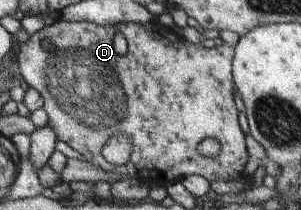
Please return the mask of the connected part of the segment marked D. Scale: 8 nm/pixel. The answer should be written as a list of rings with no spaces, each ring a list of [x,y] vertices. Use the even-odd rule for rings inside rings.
[[[59,18],[54,24],[34,33],[24,45],[19,46],[16,56],[23,79],[29,86],[39,90],[43,98],[46,99],[45,110],[49,115],[49,124],[51,129],[55,129],[59,141],[67,143],[80,153],[87,162],[102,168],[104,171],[117,172],[123,177],[138,176],[141,171],[151,171],[151,175],[153,173],[157,175],[157,171],[159,171],[159,179],[167,181],[168,184],[175,184],[176,182],[181,183],[185,178],[193,175],[203,176],[209,182],[237,180],[241,178],[241,174],[247,167],[245,164],[249,159],[249,149],[246,151],[245,133],[239,125],[239,109],[237,109],[237,101],[235,101],[235,95],[238,91],[234,81],[235,49],[236,47],[231,47],[229,43],[224,42],[217,47],[211,47],[211,49],[205,47],[205,45],[193,45],[171,27],[165,27],[157,21],[101,26],[92,22],[71,22]],[[116,134],[125,134],[133,141],[132,159],[123,166],[113,165],[103,156],[105,145]],[[207,138],[215,139],[220,144],[220,152],[215,157],[206,157],[199,153],[199,143]]]

